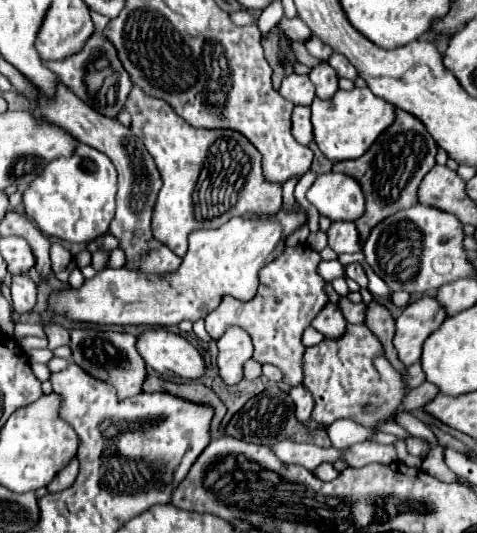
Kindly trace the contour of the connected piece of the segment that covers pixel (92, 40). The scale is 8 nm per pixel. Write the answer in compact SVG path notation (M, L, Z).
M92 33L78 53L72 53L60 61L44 61L44 65L52 73L56 73L56 77L66 87L70 87L82 101L86 101L90 107L106 117L116 117L130 93L130 75L118 59L116 47L102 33Z

